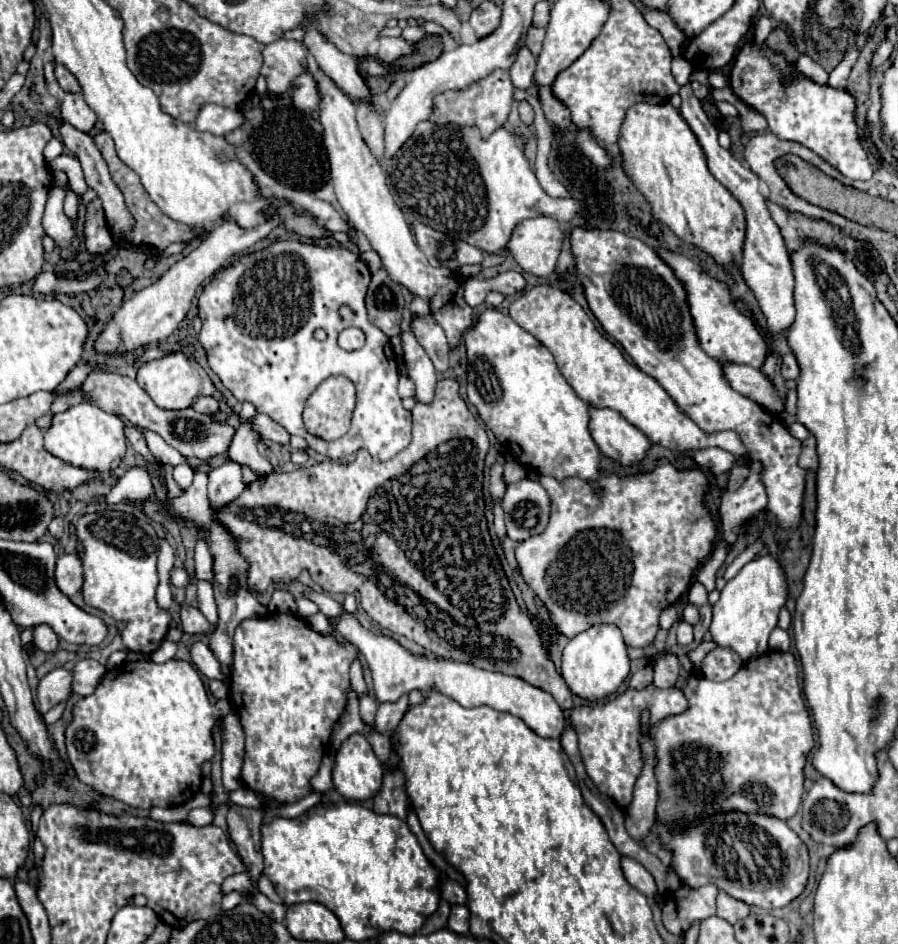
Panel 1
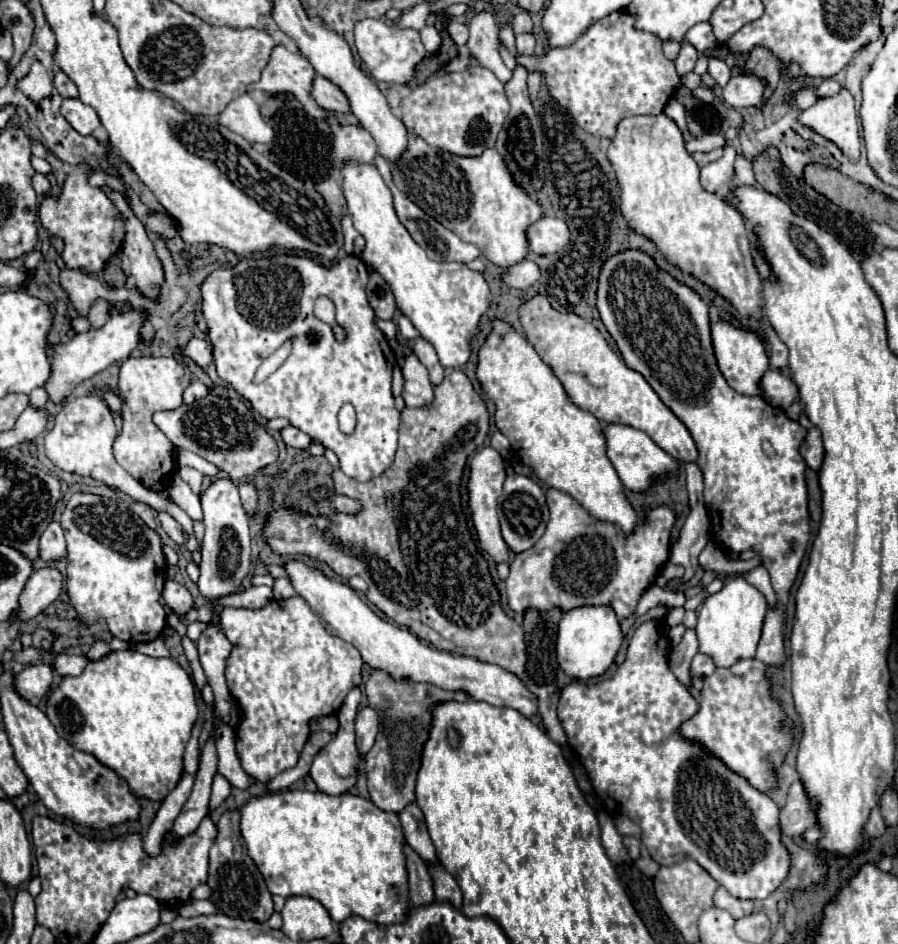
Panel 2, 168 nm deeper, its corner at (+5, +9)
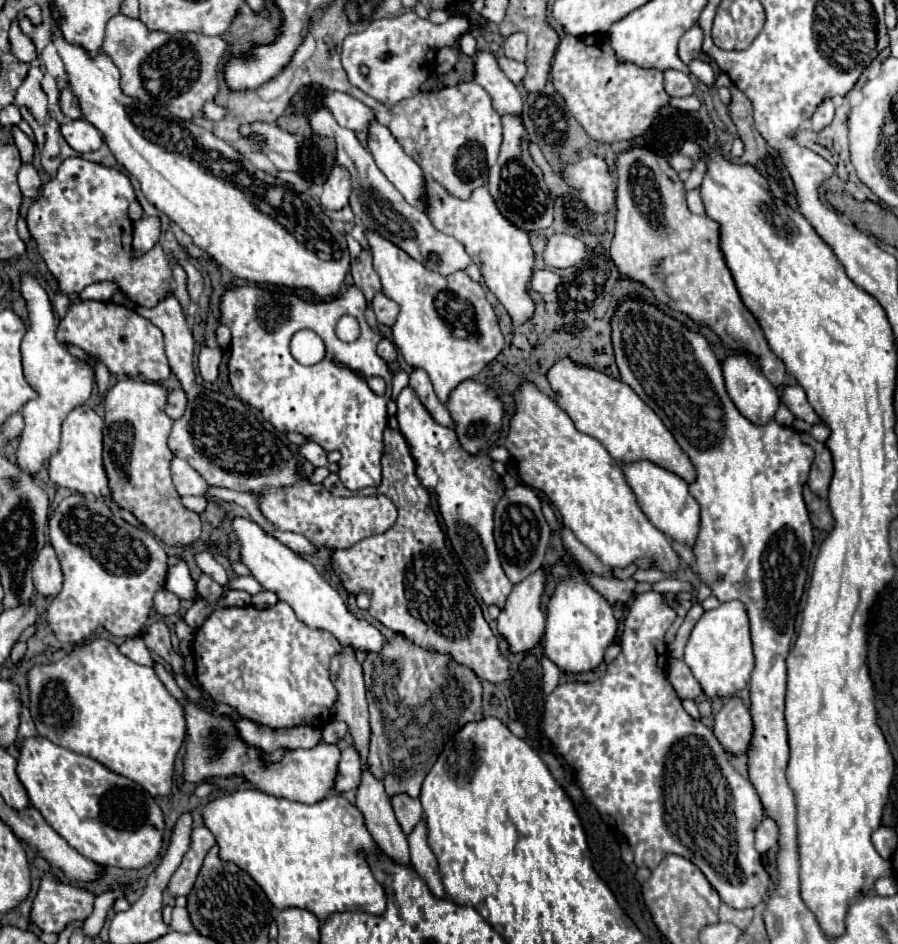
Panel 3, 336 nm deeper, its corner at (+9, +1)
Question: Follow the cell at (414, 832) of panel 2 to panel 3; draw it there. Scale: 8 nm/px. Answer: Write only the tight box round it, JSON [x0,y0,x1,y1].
[391,795,423,835]

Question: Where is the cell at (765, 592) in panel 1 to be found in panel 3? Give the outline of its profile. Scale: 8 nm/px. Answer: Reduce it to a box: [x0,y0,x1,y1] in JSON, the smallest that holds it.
[683,601,753,699]

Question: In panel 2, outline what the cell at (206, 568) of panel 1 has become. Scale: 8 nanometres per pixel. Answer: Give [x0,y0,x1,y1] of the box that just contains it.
[169,473,203,521]

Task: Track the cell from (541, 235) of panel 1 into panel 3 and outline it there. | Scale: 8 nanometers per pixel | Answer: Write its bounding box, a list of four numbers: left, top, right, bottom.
[543,233,587,267]

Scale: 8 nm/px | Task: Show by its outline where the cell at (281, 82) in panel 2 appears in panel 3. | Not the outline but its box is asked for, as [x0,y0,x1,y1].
[307,103,471,275]

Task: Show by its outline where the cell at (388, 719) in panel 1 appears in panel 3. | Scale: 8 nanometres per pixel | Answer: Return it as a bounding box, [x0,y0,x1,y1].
[335,745,361,791]

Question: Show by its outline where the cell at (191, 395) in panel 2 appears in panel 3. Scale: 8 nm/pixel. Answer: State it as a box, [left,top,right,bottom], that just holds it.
[167,389,187,419]

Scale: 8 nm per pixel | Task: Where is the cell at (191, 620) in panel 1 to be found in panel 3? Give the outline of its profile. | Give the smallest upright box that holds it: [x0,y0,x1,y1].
[153,589,181,615]

